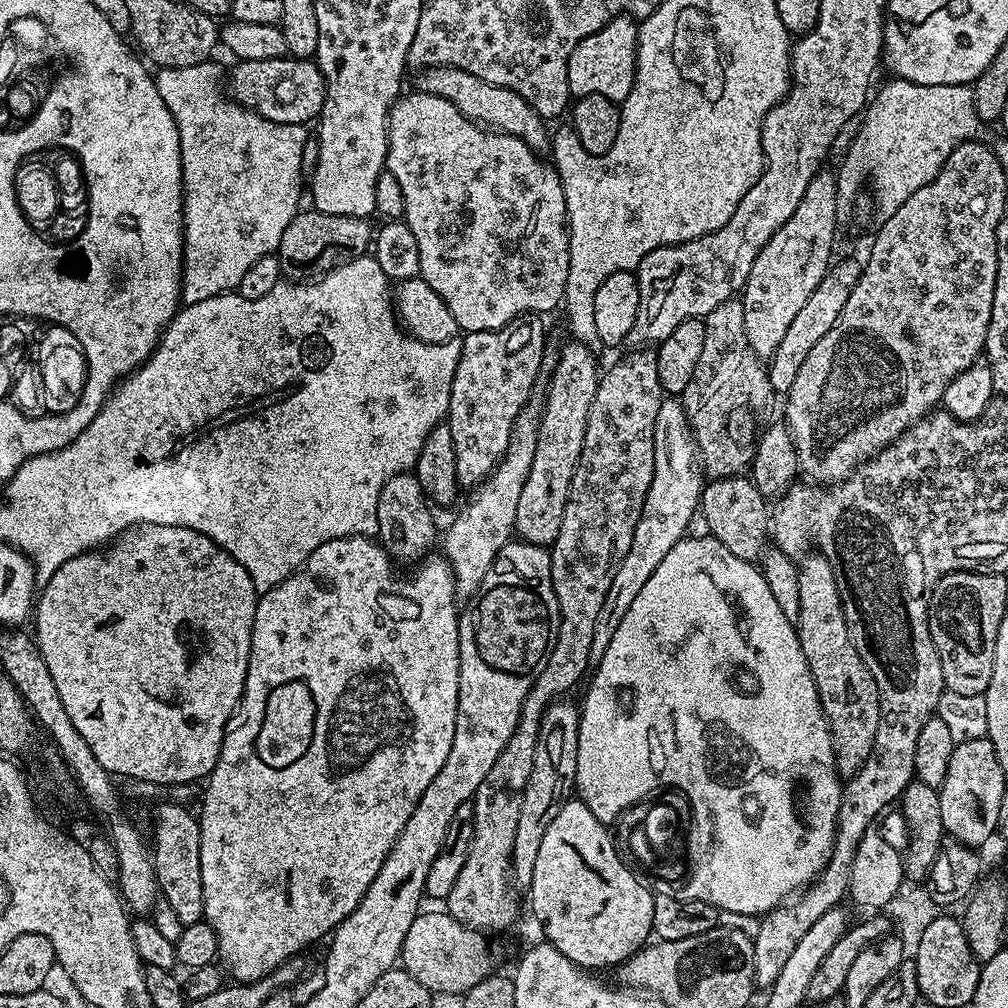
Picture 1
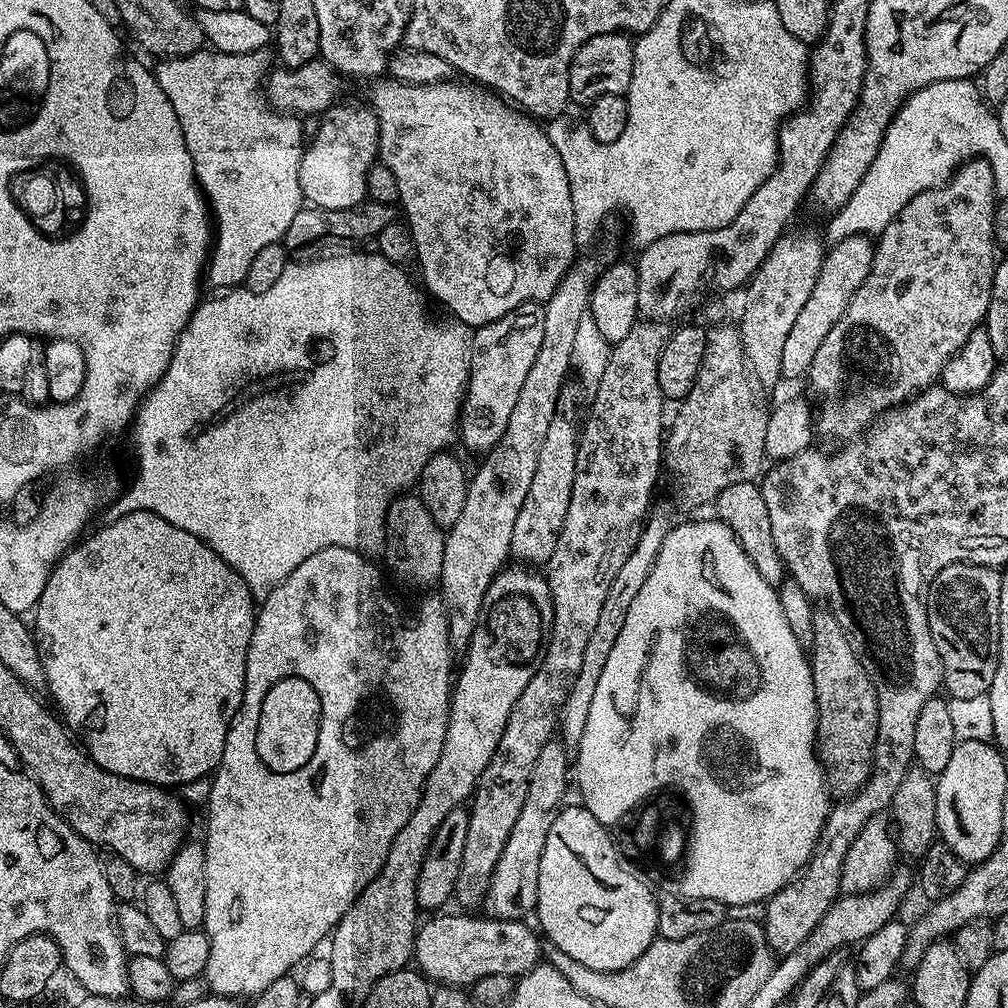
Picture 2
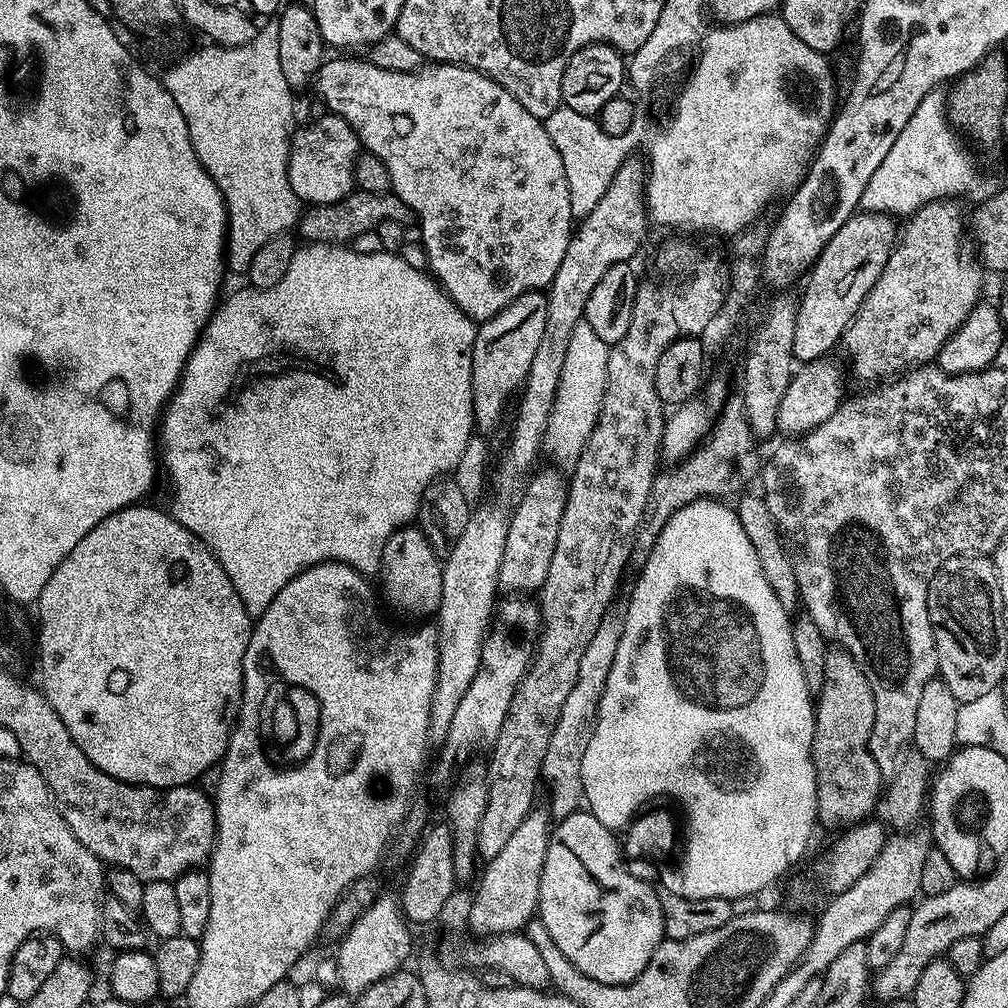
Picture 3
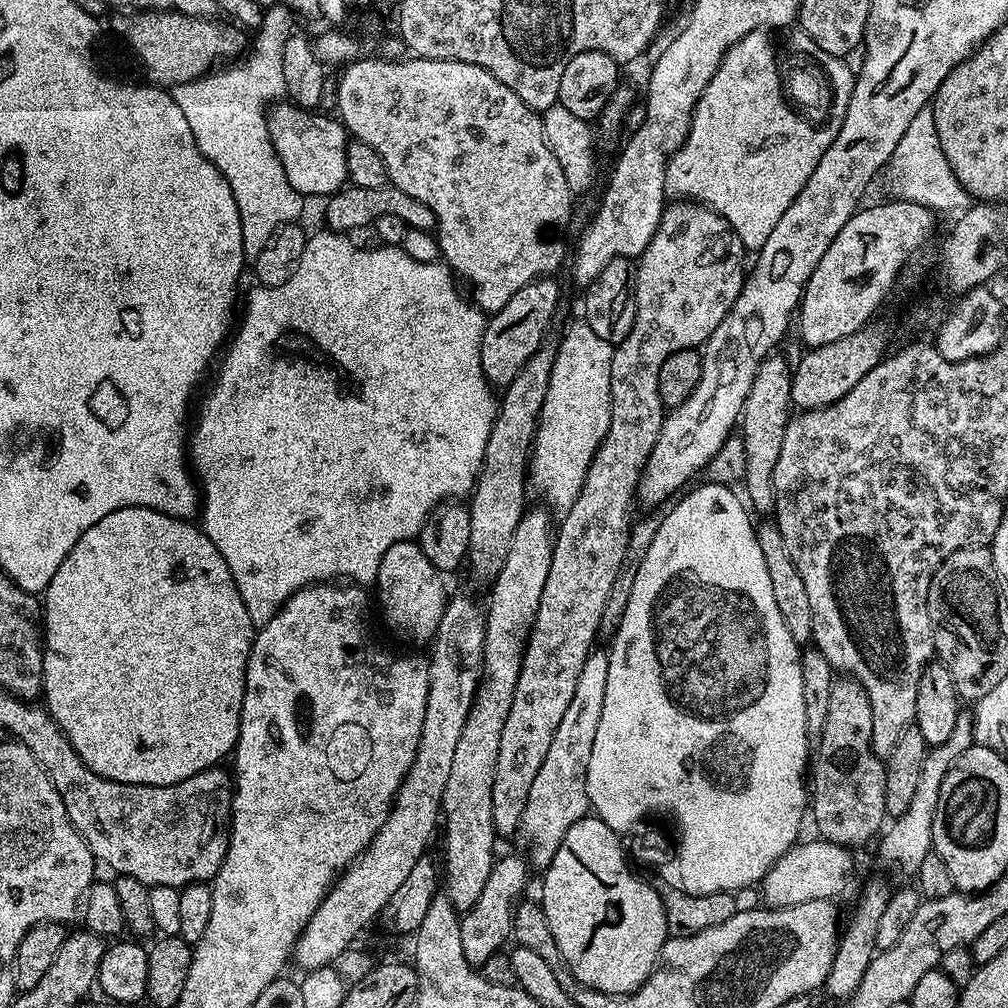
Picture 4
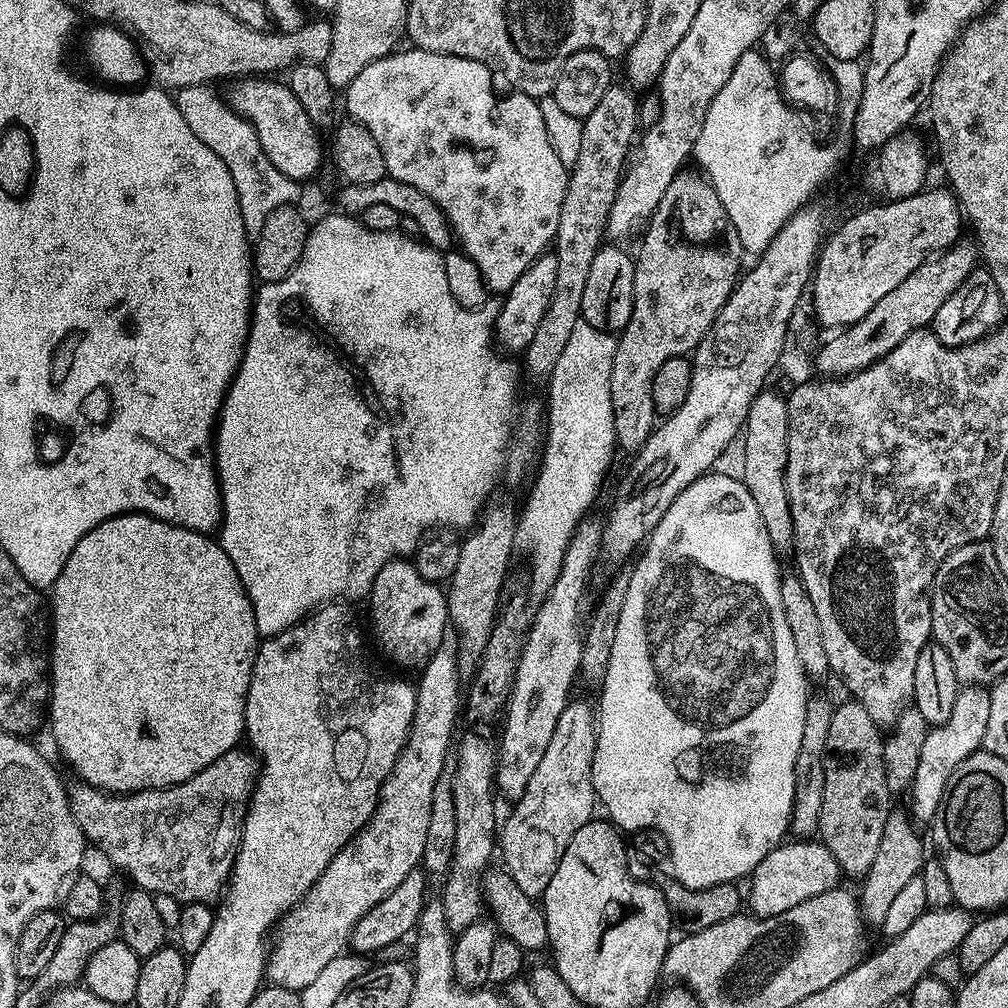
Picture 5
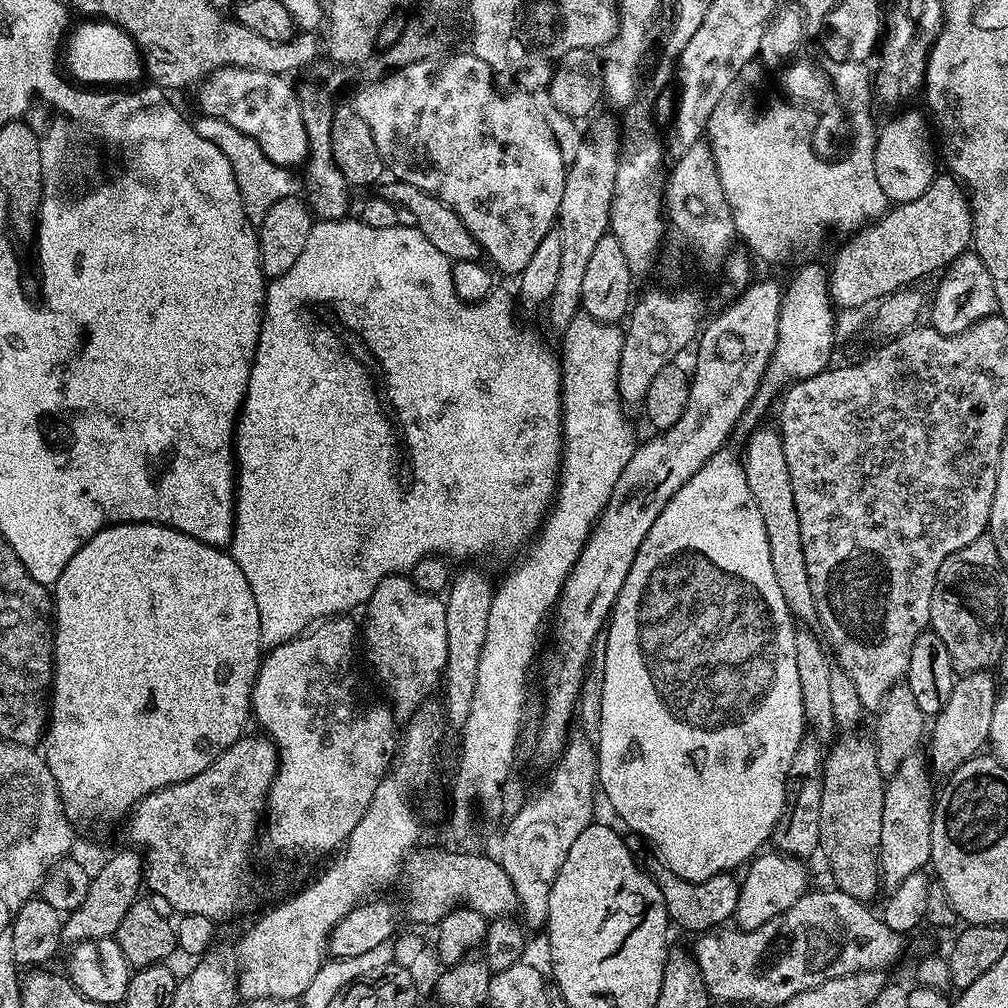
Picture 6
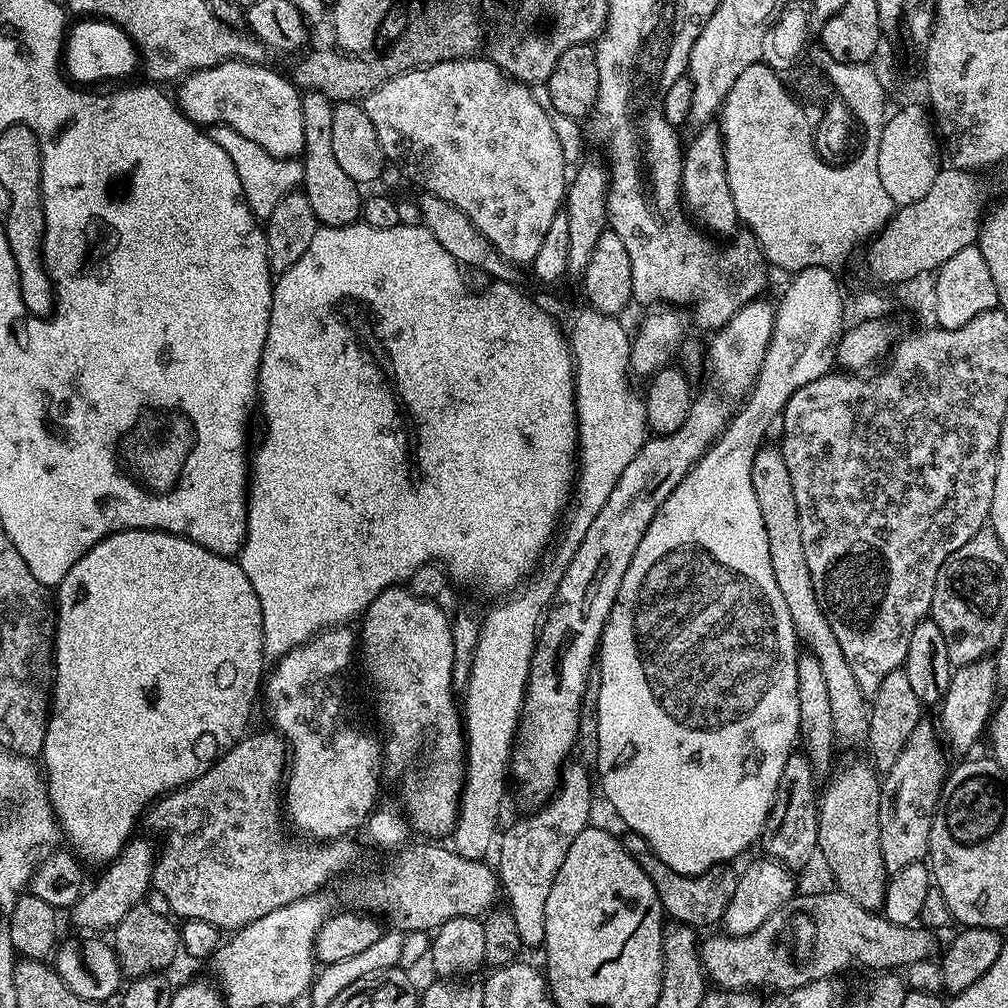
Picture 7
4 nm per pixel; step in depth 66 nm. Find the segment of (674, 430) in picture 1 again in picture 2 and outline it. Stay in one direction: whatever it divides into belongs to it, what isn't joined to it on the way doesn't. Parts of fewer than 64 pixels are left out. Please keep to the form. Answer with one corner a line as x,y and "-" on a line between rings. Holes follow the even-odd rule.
653,513
640,529
638,542
634,550
630,550
630,558
622,562
618,574
614,574
614,583
610,585
610,594
606,594
606,602
602,605
598,622
594,631
590,634
590,642
586,646
582,666
578,670
578,679
574,686
570,686
570,694
566,702
560,707
560,718
558,721
558,736
565,745
575,746
582,742
582,730
586,730
586,714
590,714
590,702
594,698
594,686
598,686
598,677
602,675
602,669
606,666
606,657
618,642
618,634
622,634
622,625
626,622
626,614
634,602
638,590
646,583
646,577
658,558
658,550
662,550
662,542
672,527
671,521
664,514

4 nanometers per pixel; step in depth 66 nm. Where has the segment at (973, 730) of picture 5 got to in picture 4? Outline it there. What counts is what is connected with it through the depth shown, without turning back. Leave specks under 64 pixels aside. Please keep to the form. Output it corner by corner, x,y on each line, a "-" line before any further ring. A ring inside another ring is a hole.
961,714
958,722
954,722
954,730
950,730
950,734
943,742
929,747
926,758
922,762
922,774
918,774
918,787
913,800
910,801
910,806
901,816
891,821
892,829
888,833
885,831
879,837
882,863
908,878
915,877
918,866
922,866
926,854
933,851
934,814
938,810
938,794
942,794
942,782
954,766
954,762
958,762
958,758
962,758
962,754
971,748
973,743
972,716

